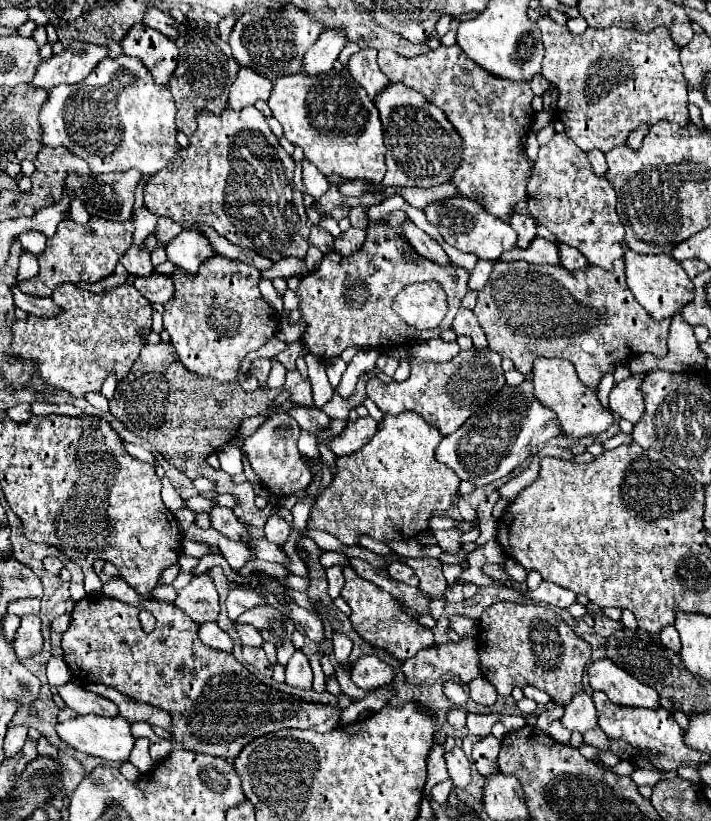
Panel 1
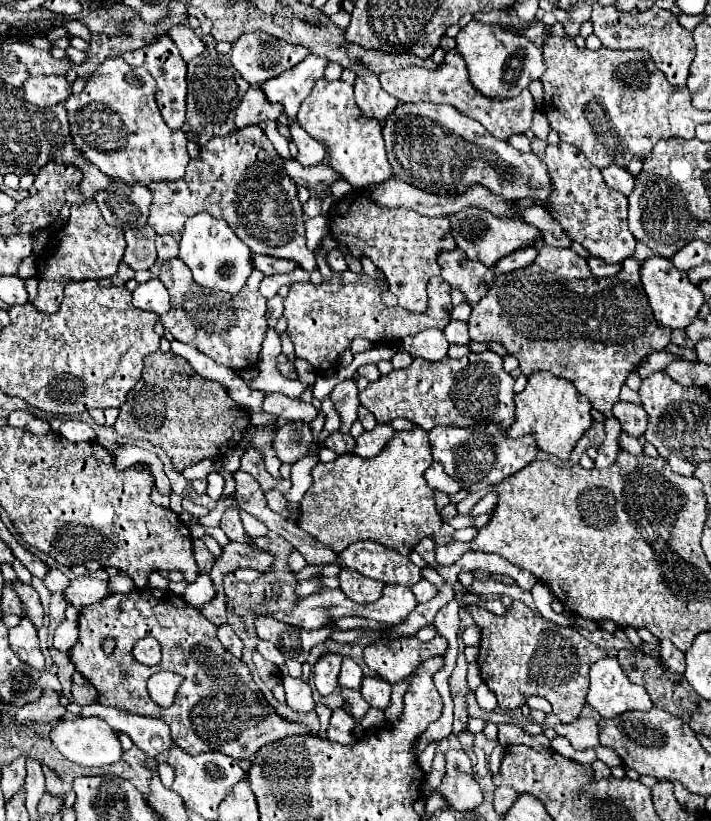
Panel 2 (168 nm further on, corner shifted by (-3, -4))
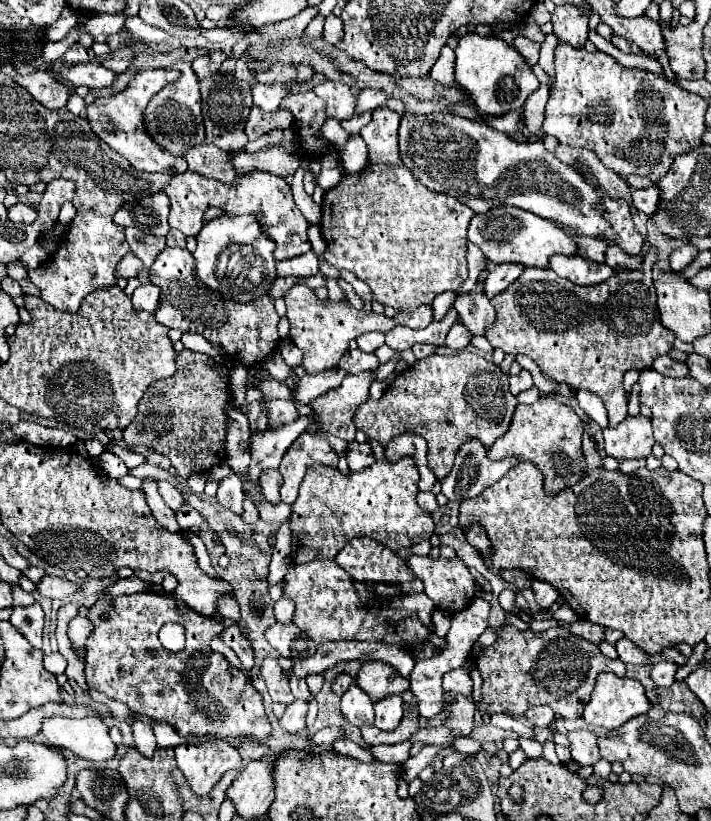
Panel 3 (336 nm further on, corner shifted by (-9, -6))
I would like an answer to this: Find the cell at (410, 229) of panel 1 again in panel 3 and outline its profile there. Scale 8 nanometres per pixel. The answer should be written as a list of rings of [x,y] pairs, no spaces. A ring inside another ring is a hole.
[[[477,285],[471,293],[455,299],[453,307],[457,309],[457,321],[469,331],[469,335],[485,335],[493,327],[495,309],[483,293],[483,285]]]

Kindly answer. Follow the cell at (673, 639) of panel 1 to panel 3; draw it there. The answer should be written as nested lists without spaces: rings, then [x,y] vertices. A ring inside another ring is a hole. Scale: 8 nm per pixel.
[[[661,661],[655,663],[651,669],[651,681],[655,683],[655,687],[669,687],[673,685],[673,675],[677,671],[677,665],[673,661]]]

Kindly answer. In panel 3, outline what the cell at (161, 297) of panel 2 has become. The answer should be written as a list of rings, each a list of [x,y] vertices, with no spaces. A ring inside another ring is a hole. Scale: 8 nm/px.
[[[147,283],[147,285],[139,285],[133,295],[131,295],[131,301],[133,301],[133,309],[143,309],[143,311],[149,311],[153,313],[159,305],[159,295],[161,291],[153,285],[153,283]]]

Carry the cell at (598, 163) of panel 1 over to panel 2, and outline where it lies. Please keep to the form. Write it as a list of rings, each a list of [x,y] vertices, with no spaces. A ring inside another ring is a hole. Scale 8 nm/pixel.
[[[609,165],[609,167],[601,169],[601,175],[609,187],[621,191],[623,195],[629,195],[633,191],[633,175],[627,169],[623,169],[619,165]]]

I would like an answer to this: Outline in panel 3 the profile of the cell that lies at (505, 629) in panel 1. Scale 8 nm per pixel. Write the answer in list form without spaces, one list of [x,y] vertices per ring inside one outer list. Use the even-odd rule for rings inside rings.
[[[501,625],[497,641],[475,659],[475,667],[483,677],[481,715],[511,713],[525,715],[529,707],[549,705],[557,717],[579,719],[595,687],[595,677],[603,671],[625,677],[627,665],[619,659],[605,657],[597,645],[573,635],[569,629],[555,627],[541,633],[519,631],[513,625]]]

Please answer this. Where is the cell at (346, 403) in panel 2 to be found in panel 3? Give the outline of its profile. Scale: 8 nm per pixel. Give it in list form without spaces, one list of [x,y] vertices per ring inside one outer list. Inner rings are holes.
[[[371,371],[347,375],[339,389],[311,401],[309,407],[319,423],[307,431],[325,431],[351,443],[357,431],[353,425],[353,411],[357,411],[357,407],[369,399],[369,385],[373,381],[375,375]]]

